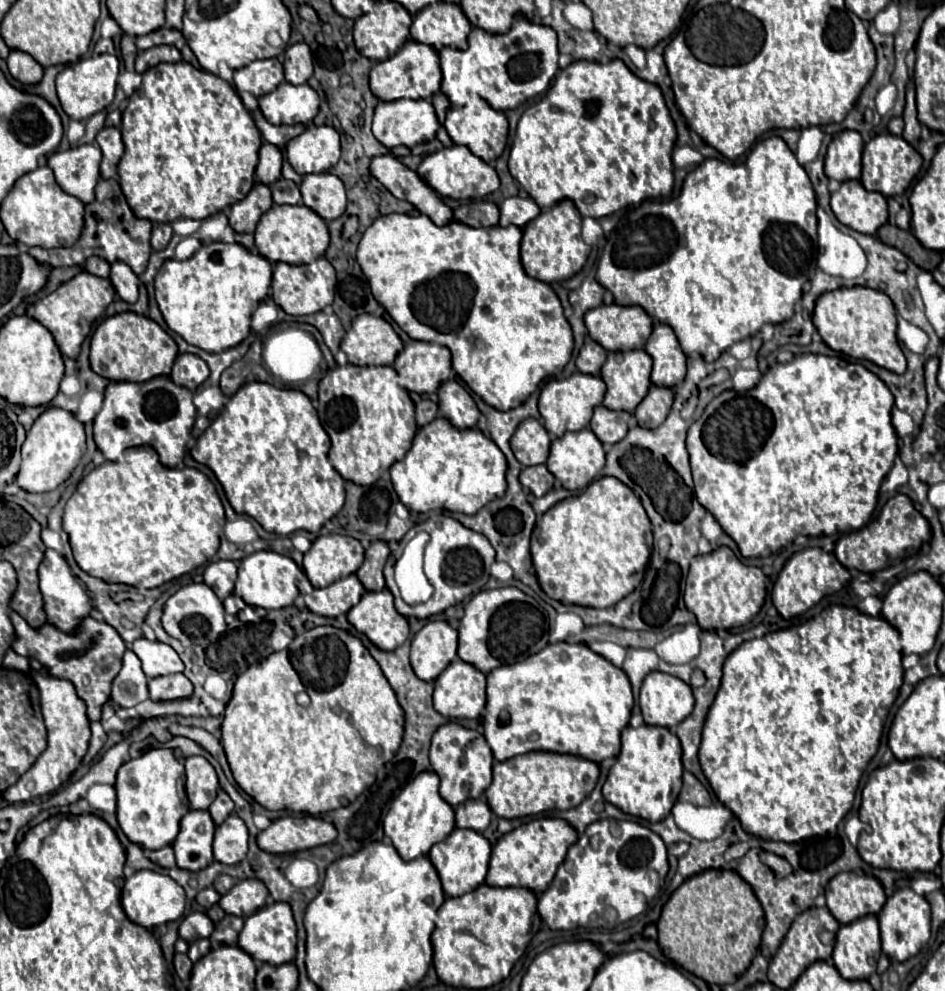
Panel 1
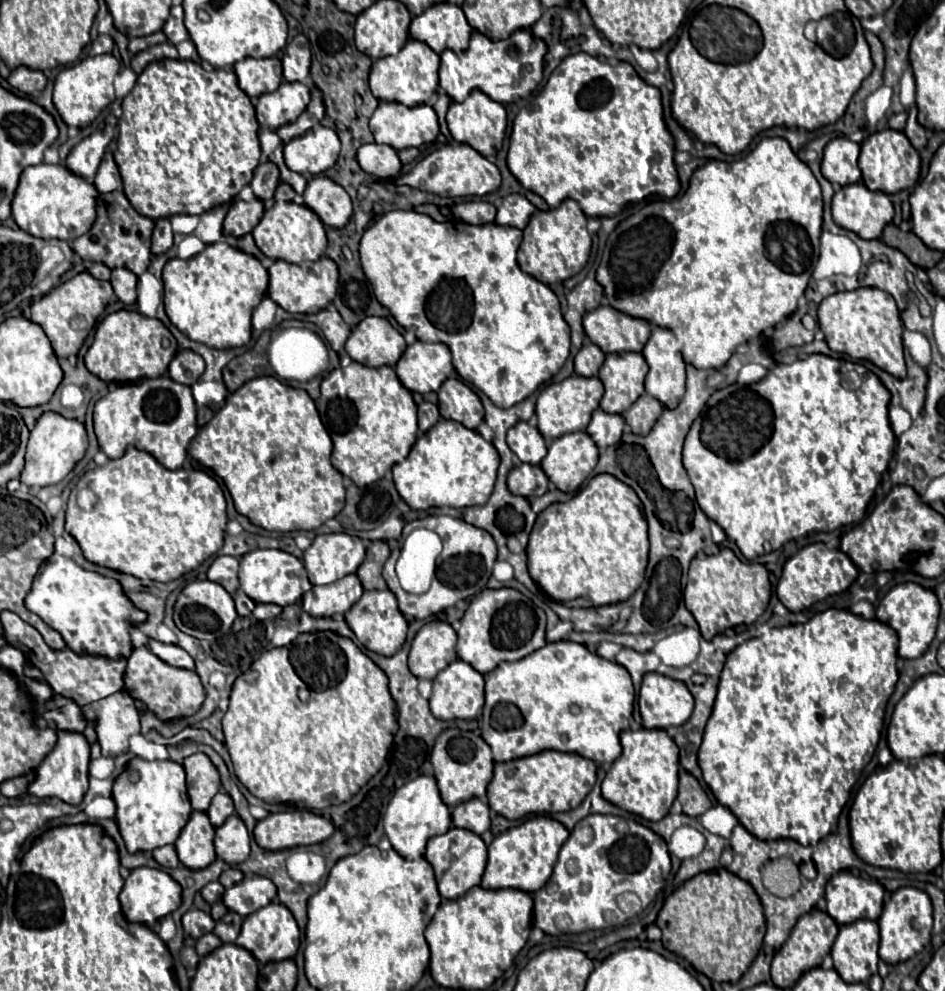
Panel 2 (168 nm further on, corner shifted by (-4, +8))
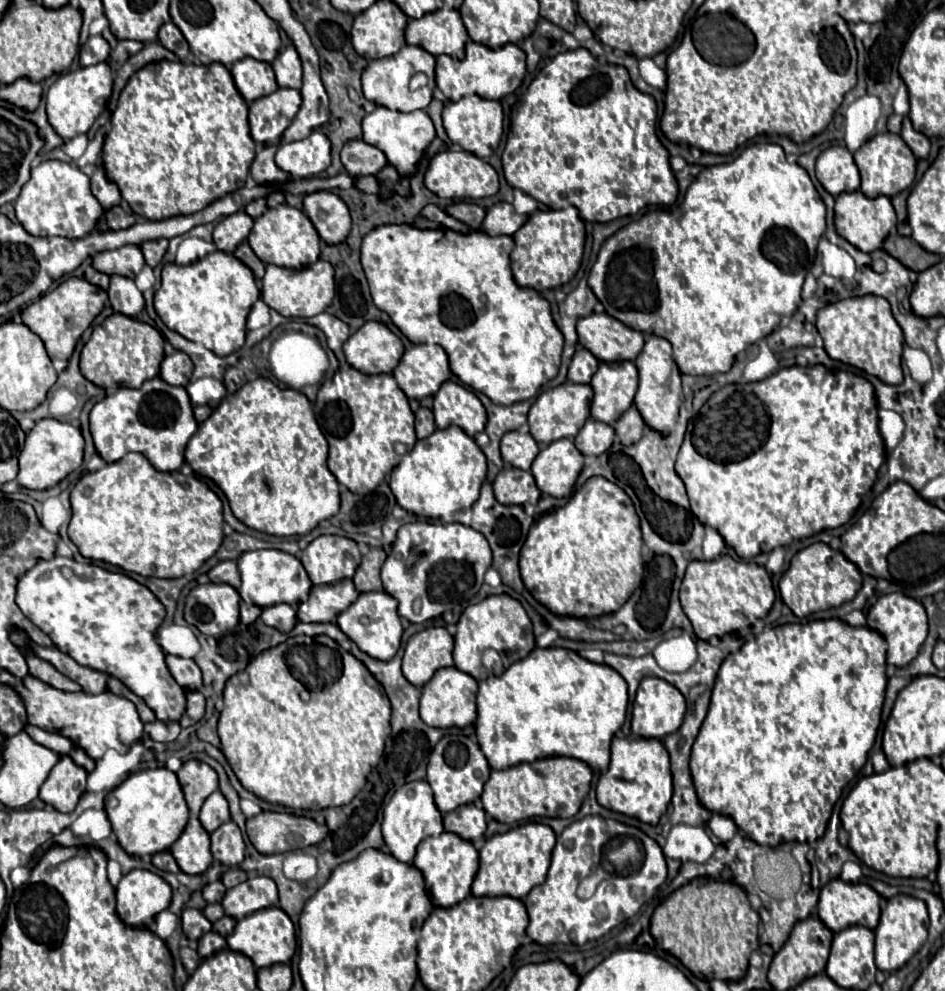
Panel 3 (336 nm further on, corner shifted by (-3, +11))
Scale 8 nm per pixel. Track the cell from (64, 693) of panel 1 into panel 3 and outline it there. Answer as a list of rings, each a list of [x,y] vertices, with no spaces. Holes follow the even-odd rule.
[[[63,754],[49,772],[49,778],[39,790],[39,798],[59,812],[73,812],[81,794],[85,792],[87,772],[75,764],[71,756]]]

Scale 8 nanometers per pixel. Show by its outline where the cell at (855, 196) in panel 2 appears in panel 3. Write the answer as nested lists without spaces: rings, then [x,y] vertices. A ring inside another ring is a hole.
[[[861,190],[843,192],[835,198],[835,228],[837,234],[857,246],[861,252],[873,252],[881,248],[885,236],[895,226],[895,210],[887,196],[867,198]]]

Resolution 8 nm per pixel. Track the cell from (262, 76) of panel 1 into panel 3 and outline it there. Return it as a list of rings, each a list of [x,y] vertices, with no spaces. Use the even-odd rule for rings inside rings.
[[[241,58],[231,66],[231,74],[237,90],[247,102],[273,94],[279,88],[275,72],[269,62],[261,62],[255,58]]]

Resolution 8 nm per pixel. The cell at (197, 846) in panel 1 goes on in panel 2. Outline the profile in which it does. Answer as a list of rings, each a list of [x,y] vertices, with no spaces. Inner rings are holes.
[[[192,811],[190,821],[182,829],[178,841],[174,843],[178,859],[188,869],[208,867],[216,859],[214,851],[214,827],[206,813]]]

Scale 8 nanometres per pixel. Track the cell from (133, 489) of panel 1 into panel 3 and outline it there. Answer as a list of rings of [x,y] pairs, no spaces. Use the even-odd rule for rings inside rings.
[[[129,452],[125,454],[121,460],[117,462],[111,462],[111,464],[105,464],[101,470],[97,472],[87,472],[71,490],[71,508],[73,508],[73,516],[71,516],[71,522],[69,522],[69,538],[73,540],[73,544],[79,548],[79,552],[85,556],[85,558],[91,558],[91,560],[103,560],[107,564],[113,564],[113,566],[119,566],[127,572],[135,572],[135,574],[141,574],[141,576],[153,576],[153,578],[181,578],[183,574],[191,574],[195,572],[205,560],[209,560],[217,548],[221,546],[221,540],[223,540],[223,504],[219,500],[219,496],[207,486],[205,480],[201,480],[199,476],[191,474],[191,476],[183,476],[181,472],[159,472],[151,466],[151,462],[139,454],[139,452]]]

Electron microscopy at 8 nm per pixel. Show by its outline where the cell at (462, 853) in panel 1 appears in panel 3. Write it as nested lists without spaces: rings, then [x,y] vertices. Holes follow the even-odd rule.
[[[443,832],[439,838],[427,836],[417,846],[417,856],[413,864],[423,872],[425,884],[433,902],[441,908],[449,908],[471,894],[471,884],[479,870],[479,852],[473,846],[473,842],[463,840],[453,832]]]

